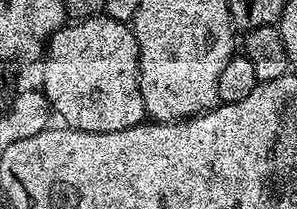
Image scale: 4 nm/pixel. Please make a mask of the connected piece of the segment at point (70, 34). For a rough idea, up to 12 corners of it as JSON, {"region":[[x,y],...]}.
{"region":[[107,16],[69,21],[42,55],[65,127],[145,121],[138,40]]}

